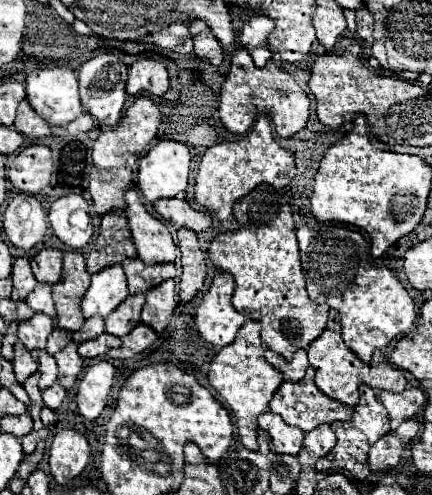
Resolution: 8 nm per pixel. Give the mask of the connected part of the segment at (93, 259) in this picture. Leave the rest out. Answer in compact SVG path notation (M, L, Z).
M111 211L101 217L99 237L87 255L87 271L97 273L127 257L137 257L137 249L127 227L125 211Z

